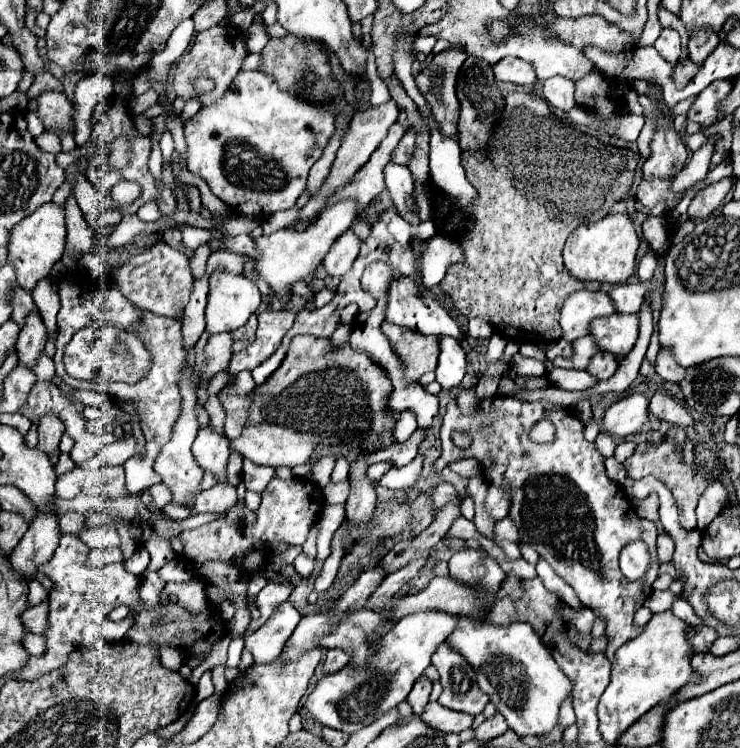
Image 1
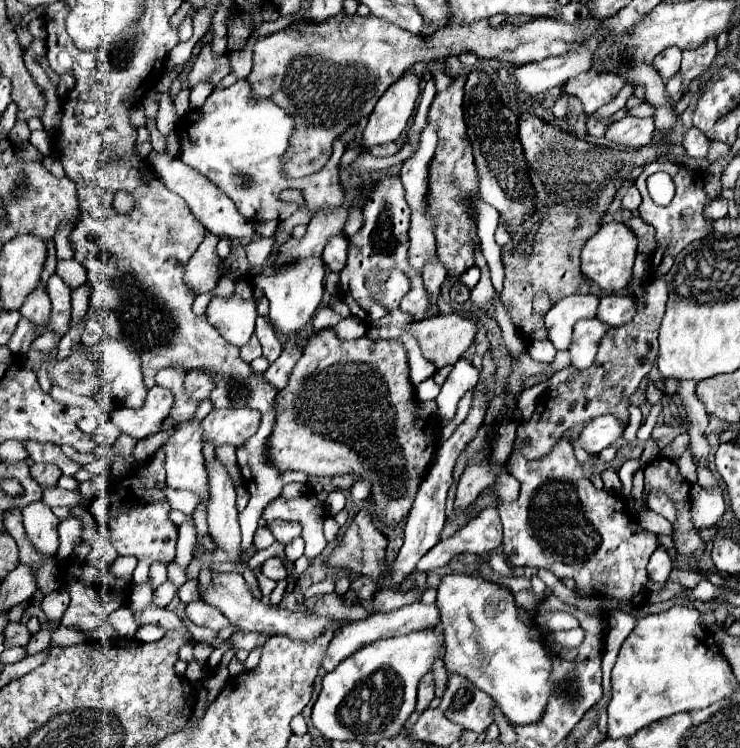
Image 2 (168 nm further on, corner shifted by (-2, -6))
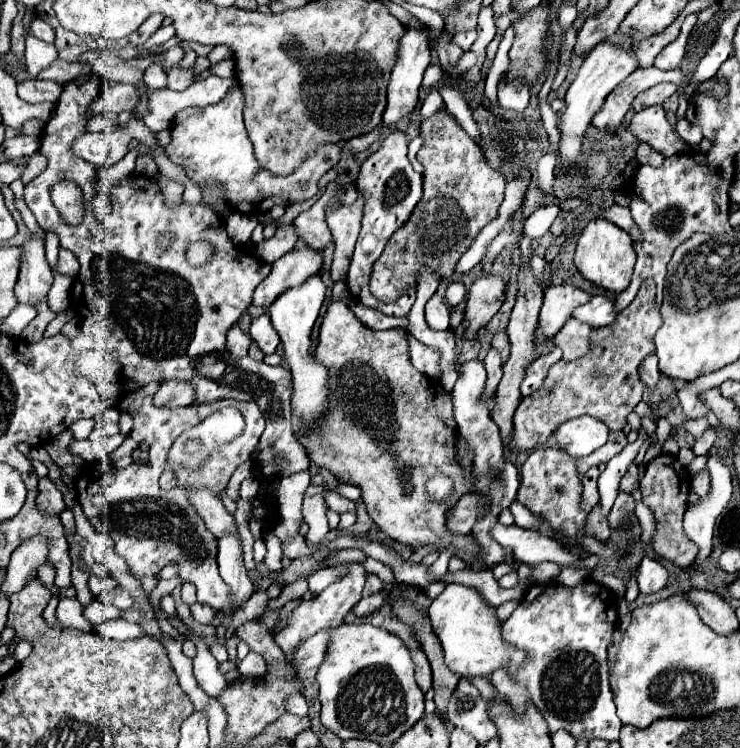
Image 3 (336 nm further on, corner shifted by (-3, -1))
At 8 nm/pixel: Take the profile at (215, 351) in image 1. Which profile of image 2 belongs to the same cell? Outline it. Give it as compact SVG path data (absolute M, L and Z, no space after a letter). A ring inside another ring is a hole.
M190 370L186 374L186 380L184 380L184 390L188 394L190 400L194 402L202 402L210 396L214 384L210 382L212 378L206 374L206 372L200 372L200 370Z

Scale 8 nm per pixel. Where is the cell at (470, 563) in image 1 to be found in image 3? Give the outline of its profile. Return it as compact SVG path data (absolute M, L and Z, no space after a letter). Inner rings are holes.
M449 583L443 593L431 603L429 611L431 615L431 625L435 627L435 633L441 641L441 647L445 651L445 663L447 667L461 675L461 677L491 677L497 669L505 667L509 675L515 675L517 669L527 661L527 653L511 643L507 643L501 635L501 629L503 629L503 623L497 619L497 613L495 613L495 607L489 605L483 595L475 589L475 587L467 587L467 585L459 585L459 583Z

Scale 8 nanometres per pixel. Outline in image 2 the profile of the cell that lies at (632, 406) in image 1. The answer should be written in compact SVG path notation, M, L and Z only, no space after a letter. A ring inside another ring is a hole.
M598 416L582 428L578 440L588 454L600 454L604 448L614 444L614 440L622 436L622 432L624 428L616 420L616 416Z

